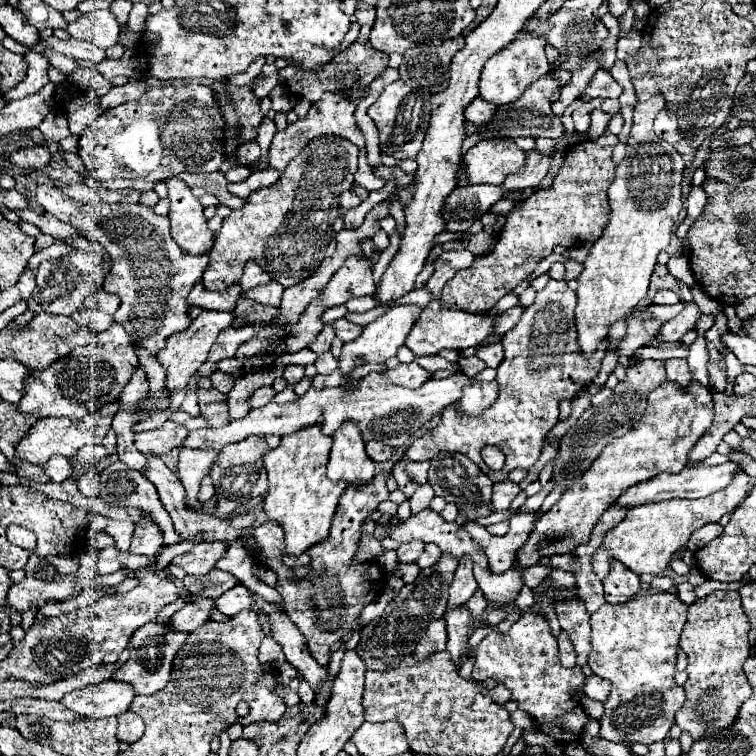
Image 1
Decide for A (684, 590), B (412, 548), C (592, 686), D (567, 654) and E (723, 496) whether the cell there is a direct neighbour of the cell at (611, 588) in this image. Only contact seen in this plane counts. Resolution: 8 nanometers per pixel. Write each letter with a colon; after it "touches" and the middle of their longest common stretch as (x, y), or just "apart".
A: apart
B: apart
C: apart
D: apart
E: touches (623, 565)

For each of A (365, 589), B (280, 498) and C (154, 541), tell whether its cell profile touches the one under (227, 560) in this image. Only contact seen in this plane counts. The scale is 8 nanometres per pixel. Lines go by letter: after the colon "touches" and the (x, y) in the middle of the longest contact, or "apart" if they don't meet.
A: touches (279, 595)
B: apart
C: apart

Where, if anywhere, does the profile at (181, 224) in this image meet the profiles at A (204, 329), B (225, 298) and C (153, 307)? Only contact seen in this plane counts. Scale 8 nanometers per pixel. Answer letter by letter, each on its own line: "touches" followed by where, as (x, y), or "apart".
A: apart
B: apart
C: touches (179, 245)

